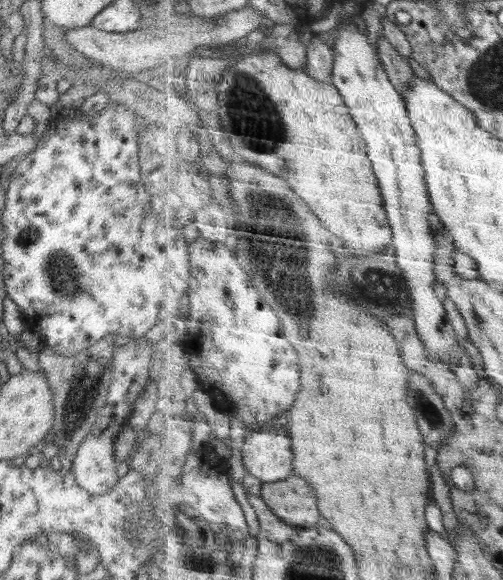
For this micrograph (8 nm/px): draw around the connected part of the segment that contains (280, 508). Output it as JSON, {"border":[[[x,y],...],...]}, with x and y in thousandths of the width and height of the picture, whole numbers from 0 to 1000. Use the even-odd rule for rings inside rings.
{"border":[[[583,817],[573,826],[561,829],[525,833],[519,848],[527,866],[541,874],[541,881],[557,888],[569,902],[579,900],[590,909],[624,909],[634,905],[638,883],[634,883],[634,866],[630,866],[630,845],[606,828],[606,822]]]}

